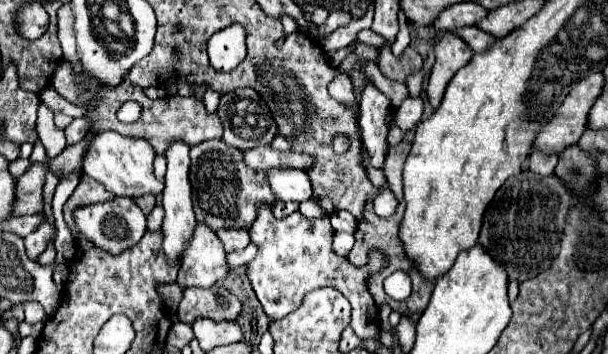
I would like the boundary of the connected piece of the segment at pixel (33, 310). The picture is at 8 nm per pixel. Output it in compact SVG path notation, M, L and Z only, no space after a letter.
M37 302L23 304L23 312L25 312L25 322L29 322L29 324L45 320L45 312L43 312L41 306L37 306Z

